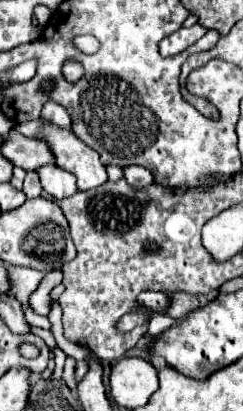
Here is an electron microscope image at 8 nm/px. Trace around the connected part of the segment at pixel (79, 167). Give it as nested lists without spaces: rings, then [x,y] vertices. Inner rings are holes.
[[[38,117],[36,121],[18,123],[16,129],[18,129],[22,135],[30,137],[30,139],[44,141],[44,143],[52,149],[52,155],[56,157],[56,165],[62,167],[62,169],[66,169],[66,171],[70,171],[72,175],[76,175],[76,179],[78,179],[78,189],[80,189],[80,191],[94,189],[94,187],[102,185],[102,183],[108,179],[106,169],[104,169],[104,165],[100,163],[98,153],[96,153],[94,149],[90,149],[88,145],[84,145],[76,135],[72,135],[70,129],[60,129],[60,127],[56,127],[56,125],[50,125],[50,123],[44,121],[42,117]]]

